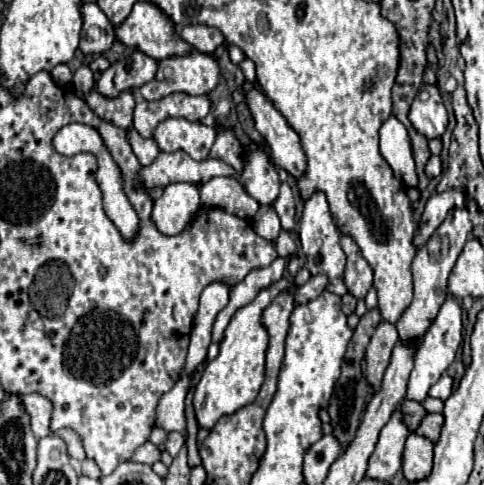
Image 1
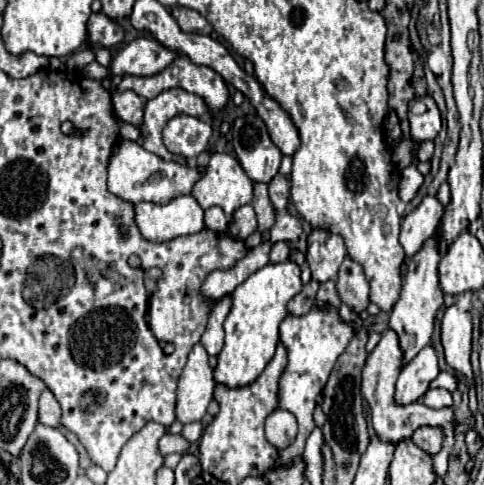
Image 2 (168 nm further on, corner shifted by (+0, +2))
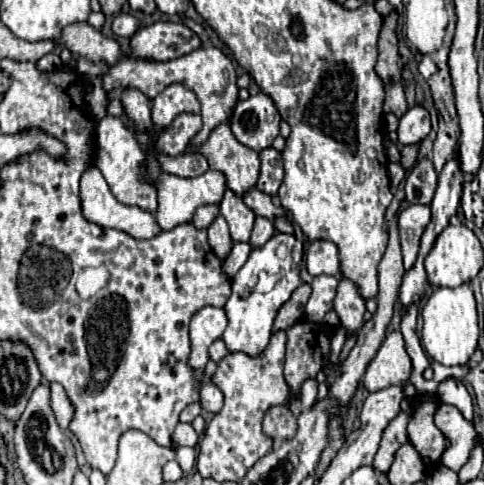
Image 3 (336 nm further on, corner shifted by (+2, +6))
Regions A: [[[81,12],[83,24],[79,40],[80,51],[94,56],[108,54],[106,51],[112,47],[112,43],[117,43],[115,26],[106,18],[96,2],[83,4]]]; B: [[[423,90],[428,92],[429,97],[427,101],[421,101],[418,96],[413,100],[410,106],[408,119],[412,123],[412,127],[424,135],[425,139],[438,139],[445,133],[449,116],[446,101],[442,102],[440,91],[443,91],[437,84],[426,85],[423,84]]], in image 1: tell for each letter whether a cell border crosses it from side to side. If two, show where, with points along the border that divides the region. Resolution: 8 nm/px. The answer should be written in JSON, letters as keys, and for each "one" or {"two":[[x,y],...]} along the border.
{"A":"one","B":"one"}

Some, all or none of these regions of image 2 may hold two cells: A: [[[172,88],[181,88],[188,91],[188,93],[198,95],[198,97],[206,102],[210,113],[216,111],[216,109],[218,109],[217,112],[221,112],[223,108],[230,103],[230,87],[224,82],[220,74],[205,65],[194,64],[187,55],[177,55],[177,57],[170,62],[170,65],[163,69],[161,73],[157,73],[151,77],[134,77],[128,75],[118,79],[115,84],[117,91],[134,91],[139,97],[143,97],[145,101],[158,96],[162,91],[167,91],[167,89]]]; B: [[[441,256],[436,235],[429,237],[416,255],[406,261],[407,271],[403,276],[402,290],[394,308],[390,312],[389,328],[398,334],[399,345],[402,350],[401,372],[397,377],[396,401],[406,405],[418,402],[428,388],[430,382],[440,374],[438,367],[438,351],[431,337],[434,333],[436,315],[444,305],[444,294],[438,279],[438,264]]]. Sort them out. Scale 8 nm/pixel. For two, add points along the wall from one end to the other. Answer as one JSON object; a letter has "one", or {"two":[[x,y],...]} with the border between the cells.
{"A":"one","B":{"two":[[430,342],[415,355],[401,368]]}}

